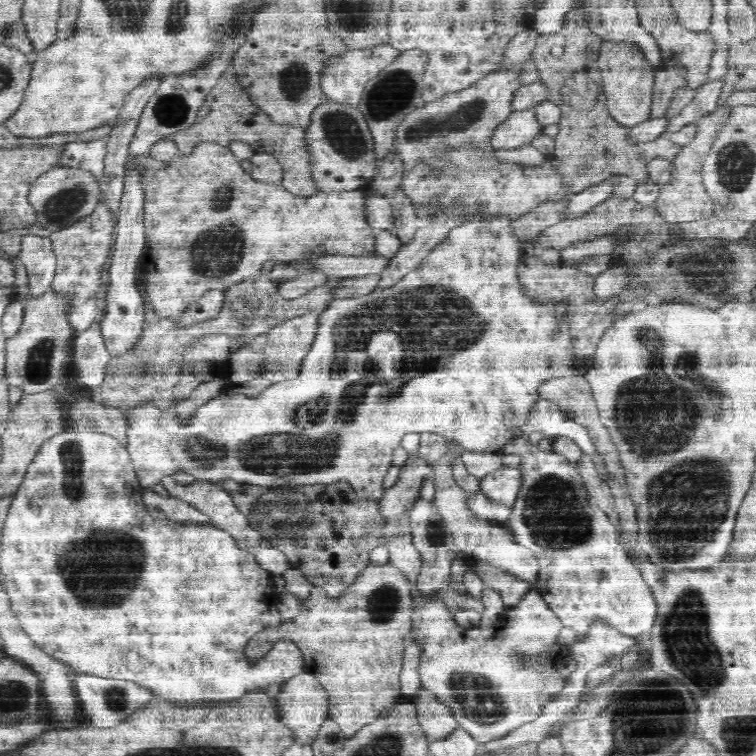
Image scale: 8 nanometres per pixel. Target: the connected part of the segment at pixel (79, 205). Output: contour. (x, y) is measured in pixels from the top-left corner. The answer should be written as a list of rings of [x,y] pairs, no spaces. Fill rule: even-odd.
[[[60,164],[41,174],[31,184],[29,201],[36,209],[38,225],[58,232],[95,212],[101,202],[101,186],[92,171]]]

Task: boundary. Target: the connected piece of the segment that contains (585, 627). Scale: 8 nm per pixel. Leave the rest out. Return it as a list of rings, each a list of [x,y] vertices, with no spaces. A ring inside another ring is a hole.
[[[510,440],[500,453],[514,454],[520,458],[521,486],[517,498],[511,506],[510,520],[503,525],[514,536],[517,544],[526,546],[536,557],[540,570],[538,586],[540,594],[551,606],[562,622],[563,627],[573,630],[577,637],[576,644],[587,639],[594,624],[606,624],[623,635],[638,636],[642,632],[650,632],[656,619],[656,601],[644,579],[640,578],[636,565],[629,560],[626,546],[620,544],[618,528],[600,510],[590,504],[588,488],[576,468],[566,458],[554,451],[540,450],[538,445],[524,440]]]

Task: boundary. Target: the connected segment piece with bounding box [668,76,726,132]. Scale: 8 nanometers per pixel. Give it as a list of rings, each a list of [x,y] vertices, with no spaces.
[[[726,76],[706,82],[698,86],[694,100],[682,109],[679,115],[671,118],[669,132],[676,132],[680,127],[694,123],[694,120],[718,110],[719,100],[723,91]]]

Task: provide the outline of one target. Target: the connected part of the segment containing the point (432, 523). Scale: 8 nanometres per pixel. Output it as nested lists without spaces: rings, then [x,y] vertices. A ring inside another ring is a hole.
[[[421,500],[408,517],[410,518],[413,546],[422,562],[417,586],[423,594],[436,594],[440,590],[446,590],[450,586],[450,564],[459,551],[453,544],[452,535],[442,521],[437,506]]]

